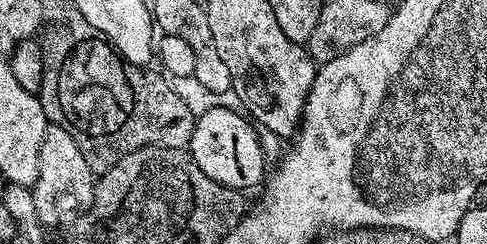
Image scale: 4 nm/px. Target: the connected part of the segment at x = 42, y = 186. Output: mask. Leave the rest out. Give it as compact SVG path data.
M46 126L43 145L39 149L39 177L33 182L31 188L35 209L43 224L50 225L56 219L63 218L64 215L76 216L84 212L93 204L94 186L95 172L89 168L87 161L83 161L83 153L79 153L79 145L75 145L75 139L71 137L71 133L67 133L65 127Z

